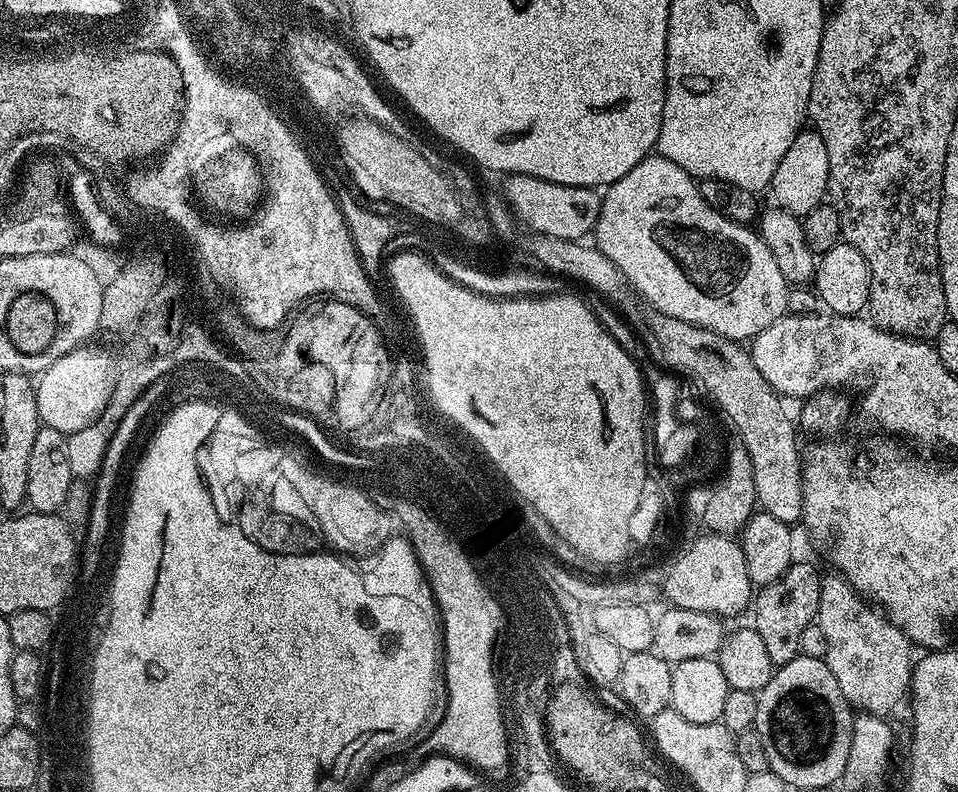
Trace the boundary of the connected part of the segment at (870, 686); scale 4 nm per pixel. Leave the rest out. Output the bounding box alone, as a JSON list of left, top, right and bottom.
[815,575,913,717]

